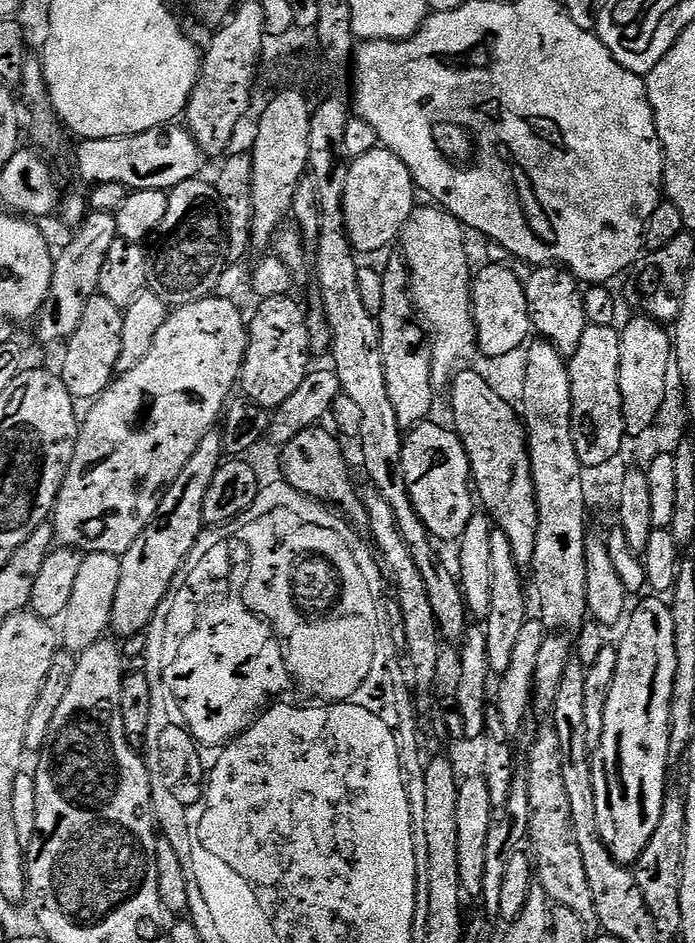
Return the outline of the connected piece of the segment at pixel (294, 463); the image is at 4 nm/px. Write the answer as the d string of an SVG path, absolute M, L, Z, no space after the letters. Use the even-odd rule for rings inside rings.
M317 426L310 430L302 430L298 438L283 445L281 452L284 453L280 456L280 468L284 471L283 483L298 490L304 496L310 497L316 503L335 510L357 532L367 533L370 518L364 509L361 493L359 491L356 493L356 488L352 485L351 478L348 477L348 460L344 457L343 446L339 444L341 441L331 431L330 433L323 432L322 429L323 427Z

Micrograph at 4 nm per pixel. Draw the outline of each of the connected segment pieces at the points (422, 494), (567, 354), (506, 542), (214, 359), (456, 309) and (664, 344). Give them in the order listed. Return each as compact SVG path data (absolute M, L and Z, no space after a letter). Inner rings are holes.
M432 423L418 424L404 436L402 470L406 474L406 486L414 502L414 510L418 518L422 518L428 535L437 541L456 542L474 514L472 467L455 431L451 427L443 428L440 424Z
M558 264L536 266L529 272L532 273L526 276L524 289L535 335L554 345L565 358L570 358L578 350L582 334L586 334L589 325L584 305L585 289L575 274Z
M499 530L493 531L490 538L490 555L493 558L492 596L490 597L490 614L483 621L486 634L486 658L488 672L499 678L506 674L510 666L510 657L514 654L518 634L522 626L530 618L528 612L529 593L526 591L526 580L520 577L522 566L514 558L514 549L510 546L510 538ZM525 592L525 593L524 593Z
M213 294L204 300L182 304L175 310L169 311L162 330L158 330L158 335L154 338L154 346L150 346L150 354L146 354L146 358L142 358L142 362L138 362L138 366L134 366L134 370L119 373L110 387L89 407L92 409L89 410L88 417L83 417L80 433L76 439L76 453L66 470L64 481L60 484L54 515L50 520L52 529L56 531L57 545L75 548L77 552L85 554L109 552L117 557L123 556L126 550L130 550L130 546L134 546L134 542L143 534L148 523L154 518L162 498L168 492L168 487L172 485L174 478L178 478L178 474L182 474L182 466L186 466L186 462L190 462L190 454L194 454L194 450L198 450L198 442L202 442L202 438L206 438L206 434L217 427L218 421L233 395L233 393L231 394L232 388L234 392L237 387L240 368L244 365L244 355L248 345L248 320L240 313L238 304L235 299L227 300Z
M417 207L408 220L398 244L399 247L404 247L402 255L405 262L408 263L408 283L412 290L412 301L416 304L421 317L426 318L431 331L438 332L432 340L432 387L440 390L440 388L447 389L451 385L453 376L465 366L471 365L468 363L478 356L478 345L476 334L468 336L468 330L466 330L469 316L470 322L474 322L474 318L471 316L474 268L468 265L468 248L464 245L466 244L466 234L458 234L458 230L466 229L455 216L445 212L443 208L431 207Z
M643 314L633 315L633 320L629 322L620 332L620 345L622 346L622 362L620 363L620 385L622 386L622 414L624 415L624 431L629 437L635 438L642 434L650 426L658 415L658 410L662 410L663 398L666 395L666 370L669 369L670 358L674 354L674 340L670 335L669 329L658 320L652 320L649 316Z

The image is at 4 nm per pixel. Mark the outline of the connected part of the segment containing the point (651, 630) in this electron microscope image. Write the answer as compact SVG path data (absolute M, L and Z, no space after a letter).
M649 595L649 600L644 600L636 609L631 609L627 617L628 633L621 638L620 644L616 648L618 654L618 670L614 670L614 686L610 686L610 698L606 698L606 714L604 715L604 729L600 743L595 745L594 755L592 756L592 777L594 778L594 803L598 805L598 834L602 834L602 842L606 842L606 850L618 863L625 866L635 865L636 859L646 850L646 842L650 842L654 830L658 826L658 818L662 818L662 806L668 784L668 751L670 750L670 702L674 694L674 670L678 670L678 654L674 654L674 614L672 605L667 599L659 595Z

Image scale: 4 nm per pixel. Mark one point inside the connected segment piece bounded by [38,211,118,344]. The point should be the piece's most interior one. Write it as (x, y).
(78, 270)

